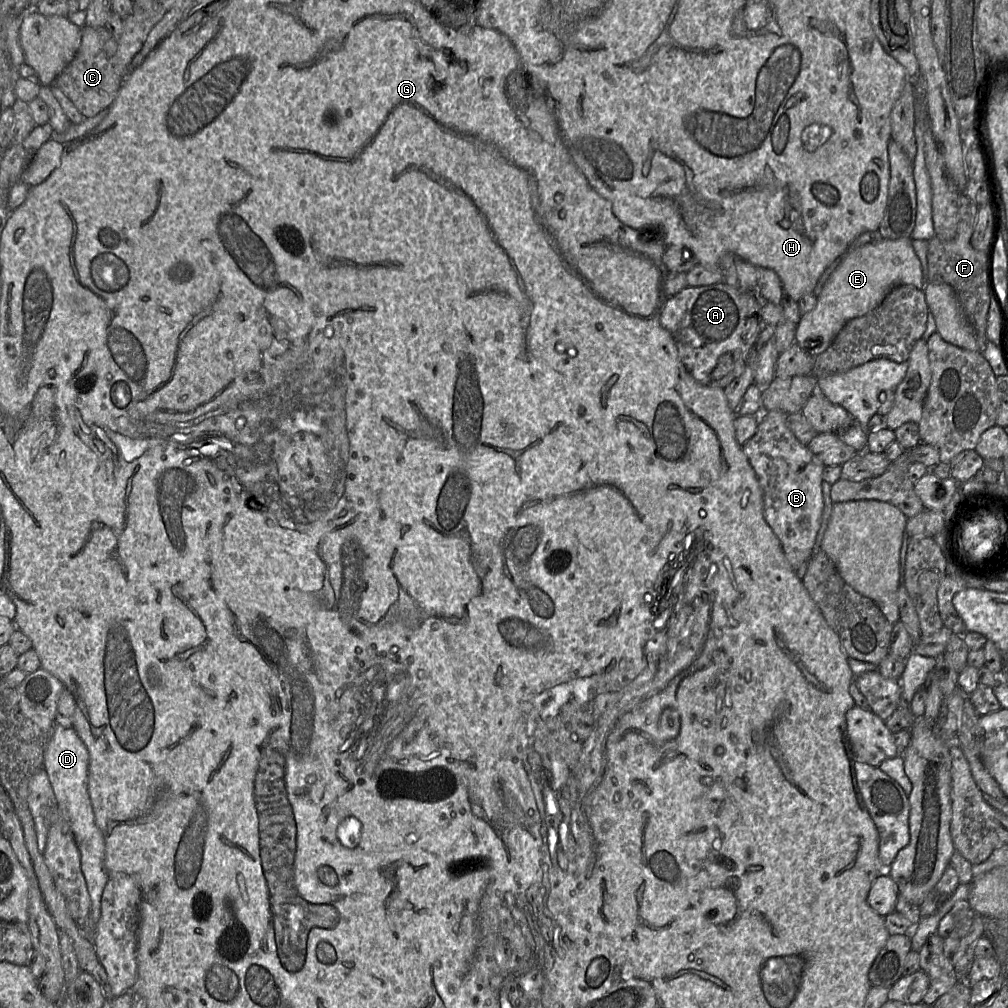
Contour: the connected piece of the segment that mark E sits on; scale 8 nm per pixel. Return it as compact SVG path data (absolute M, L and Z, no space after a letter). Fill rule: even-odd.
M911 237L866 244L837 259L840 264L824 284L814 309L802 315L796 327L794 342L814 358L831 345L848 321L876 309L893 288L899 285L924 288L921 262Z

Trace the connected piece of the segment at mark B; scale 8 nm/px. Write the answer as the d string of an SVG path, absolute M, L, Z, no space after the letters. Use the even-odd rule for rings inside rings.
M779 410L763 412L756 433L742 447L763 492L764 518L779 539L786 559L798 569L812 556L821 526L825 465L798 441L787 425L787 417Z

